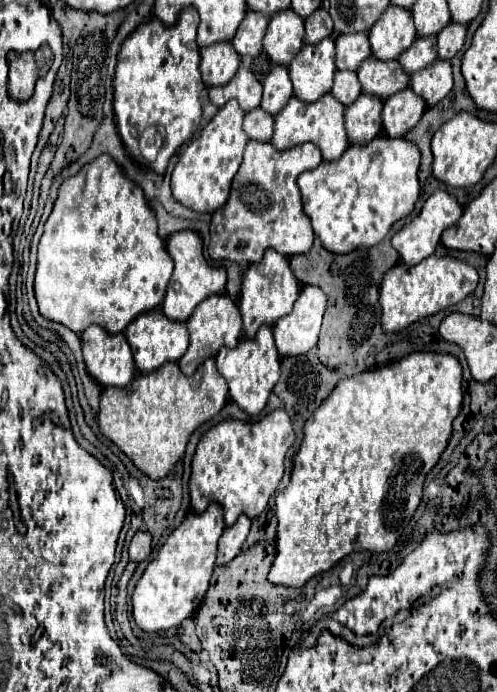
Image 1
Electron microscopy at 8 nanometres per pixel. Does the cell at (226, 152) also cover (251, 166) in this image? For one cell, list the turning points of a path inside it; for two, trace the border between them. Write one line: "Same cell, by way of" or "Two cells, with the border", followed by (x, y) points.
Two cells, with the border (212, 214), (228, 202), (232, 181), (242, 164), (246, 145), (251, 140)

